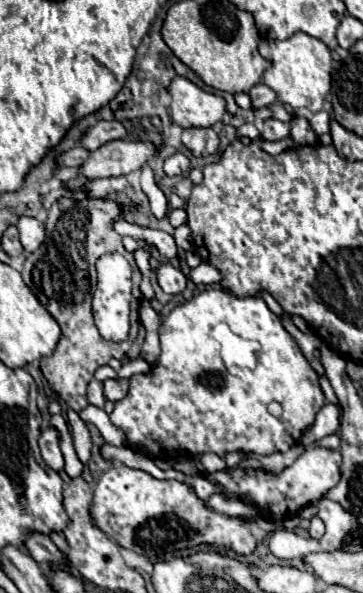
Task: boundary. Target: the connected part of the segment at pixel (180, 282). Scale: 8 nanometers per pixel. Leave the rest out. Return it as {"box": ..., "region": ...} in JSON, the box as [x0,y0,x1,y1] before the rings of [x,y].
{"box":[156,262,186,294],"region":[[[164,262],[156,270],[158,284],[168,294],[180,294],[186,288],[186,276],[180,272],[180,268],[172,266],[170,262]]]}

